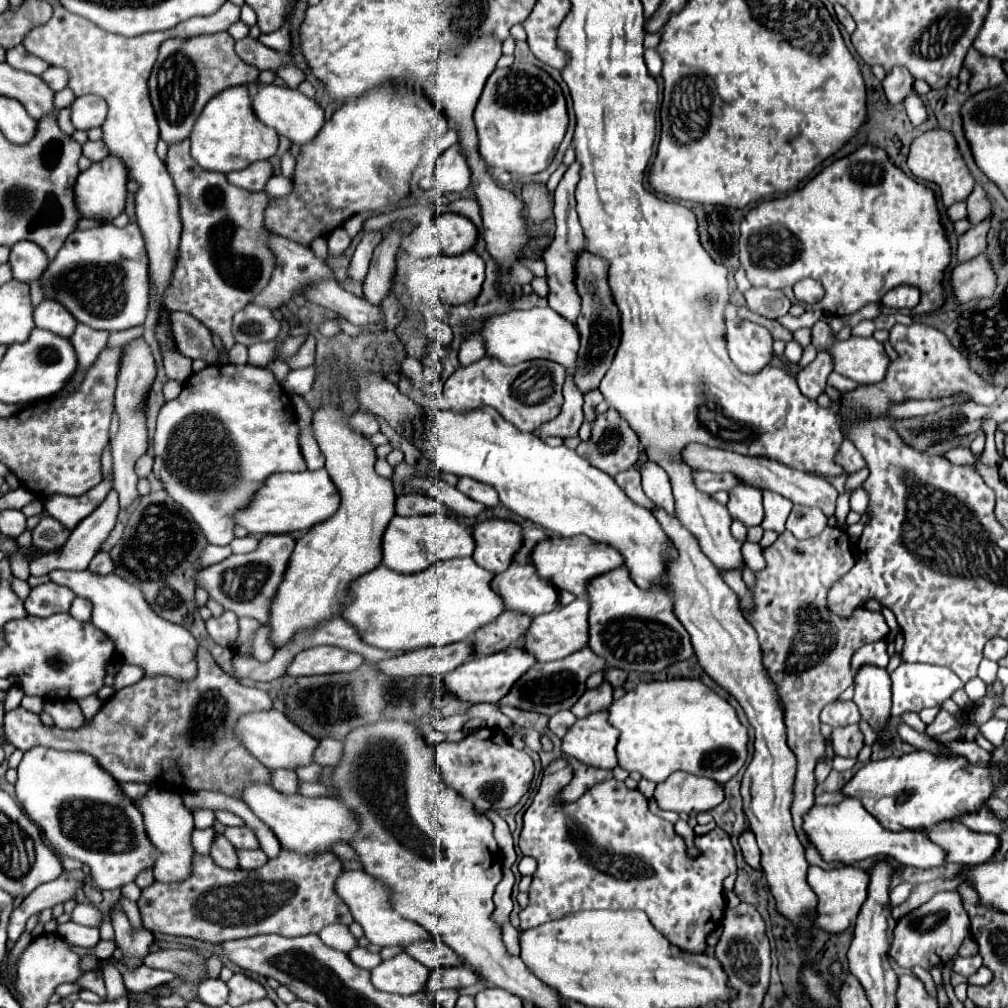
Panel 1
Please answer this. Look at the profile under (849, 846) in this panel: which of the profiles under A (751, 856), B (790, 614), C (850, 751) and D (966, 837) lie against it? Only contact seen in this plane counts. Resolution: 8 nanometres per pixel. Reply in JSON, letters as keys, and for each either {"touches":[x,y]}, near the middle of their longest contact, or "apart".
{"A":"apart","B":{"touches":[802,824]},"C":"apart","D":{"touches":[937,844]}}

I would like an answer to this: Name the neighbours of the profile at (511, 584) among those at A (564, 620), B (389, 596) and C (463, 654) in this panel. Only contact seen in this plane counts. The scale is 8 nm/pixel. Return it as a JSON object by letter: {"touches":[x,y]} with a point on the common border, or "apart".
{"A":{"touches":[547,612]},"B":{"touches":[498,592]},"C":"apart"}

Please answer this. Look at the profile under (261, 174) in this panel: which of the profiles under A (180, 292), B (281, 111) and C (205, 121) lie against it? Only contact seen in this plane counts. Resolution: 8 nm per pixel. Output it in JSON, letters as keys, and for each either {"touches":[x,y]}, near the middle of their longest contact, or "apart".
{"A":{"touches":[241,187]},"B":"apart","C":{"touches":[247,165]}}

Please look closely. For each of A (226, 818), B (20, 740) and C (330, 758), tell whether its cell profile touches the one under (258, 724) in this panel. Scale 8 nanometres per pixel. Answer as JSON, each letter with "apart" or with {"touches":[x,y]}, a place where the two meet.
{"A":"apart","B":{"touches":[242,744]},"C":{"touches":[313,751]}}

